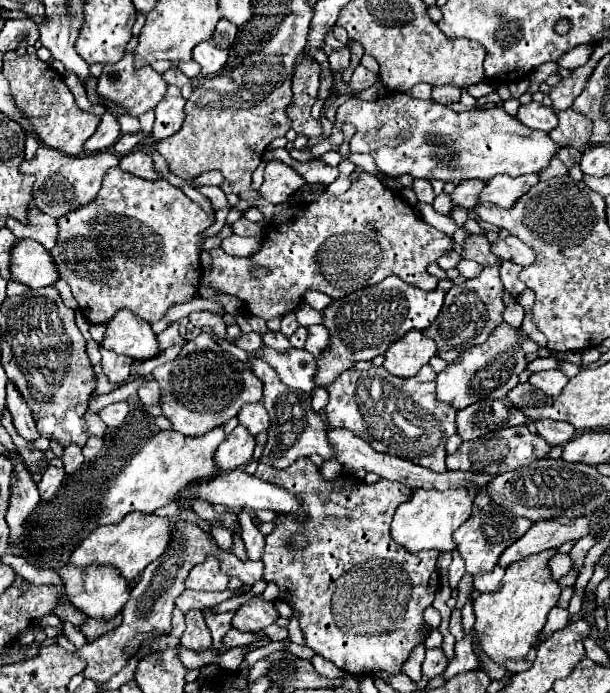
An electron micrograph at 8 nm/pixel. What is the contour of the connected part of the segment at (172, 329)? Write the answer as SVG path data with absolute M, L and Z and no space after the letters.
M172 324L172 326L168 326L162 334L158 334L160 350L166 350L168 346L172 346L172 344L176 344L176 342L180 342L180 340L182 340L182 336L178 334L178 324Z

